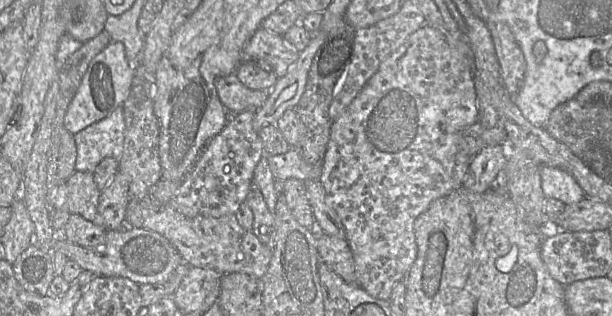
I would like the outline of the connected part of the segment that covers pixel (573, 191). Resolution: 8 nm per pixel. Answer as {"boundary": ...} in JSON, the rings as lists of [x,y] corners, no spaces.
{"boundary":[[[540,166],[539,173],[545,198],[557,199],[565,205],[572,205],[585,197],[576,180],[564,170]]]}

